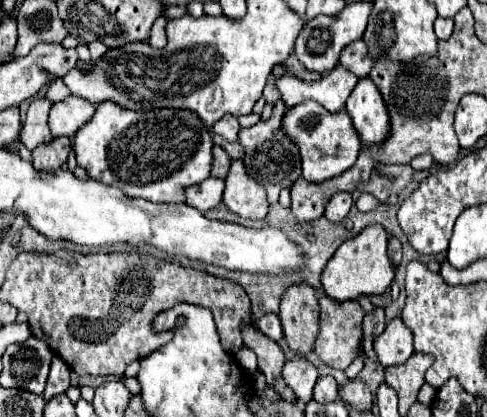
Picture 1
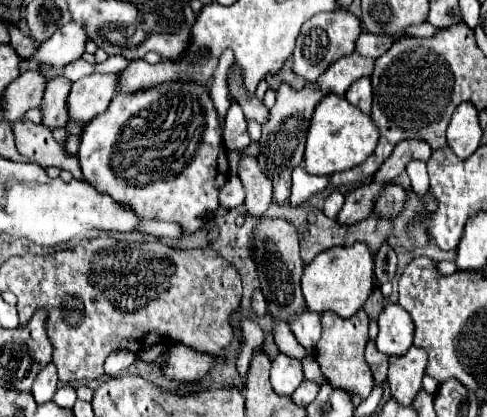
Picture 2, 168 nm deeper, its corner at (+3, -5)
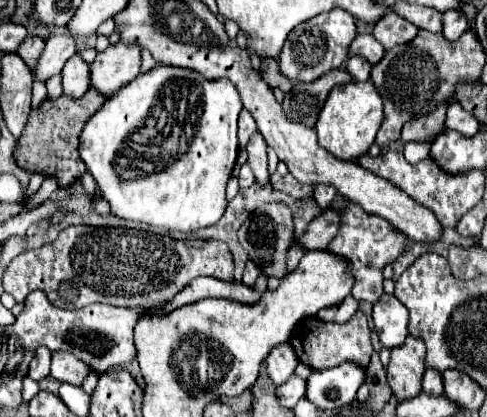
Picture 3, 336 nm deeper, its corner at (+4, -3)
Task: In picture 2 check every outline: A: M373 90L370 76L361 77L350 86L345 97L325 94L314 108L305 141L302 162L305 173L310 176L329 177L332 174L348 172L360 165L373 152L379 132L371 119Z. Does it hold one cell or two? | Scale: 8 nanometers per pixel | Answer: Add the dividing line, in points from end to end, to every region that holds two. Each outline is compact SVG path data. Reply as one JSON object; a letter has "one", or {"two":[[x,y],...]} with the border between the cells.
{"A":{"two":[[344,98],[361,112],[370,116]]}}

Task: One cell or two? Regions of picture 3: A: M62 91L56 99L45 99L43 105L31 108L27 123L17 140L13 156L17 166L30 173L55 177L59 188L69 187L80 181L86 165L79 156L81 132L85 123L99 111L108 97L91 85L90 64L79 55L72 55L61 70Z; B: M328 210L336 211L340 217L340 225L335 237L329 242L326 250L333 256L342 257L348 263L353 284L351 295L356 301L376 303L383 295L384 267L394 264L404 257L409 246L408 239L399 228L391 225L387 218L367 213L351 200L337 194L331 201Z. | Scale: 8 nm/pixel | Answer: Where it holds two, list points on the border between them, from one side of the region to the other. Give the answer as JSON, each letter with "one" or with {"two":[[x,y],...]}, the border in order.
{"A":{"two":[[89,87],[83,94],[77,97],[63,94]]},"B":"one"}

